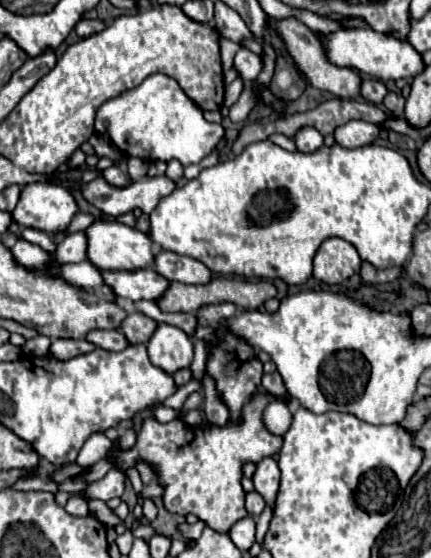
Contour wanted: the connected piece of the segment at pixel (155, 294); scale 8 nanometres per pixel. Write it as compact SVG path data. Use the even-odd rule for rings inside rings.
M151 268L137 272L101 272L101 274L119 298L131 302L139 302L139 300L157 302L169 286L169 280Z

